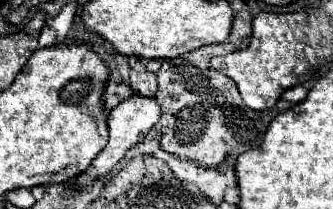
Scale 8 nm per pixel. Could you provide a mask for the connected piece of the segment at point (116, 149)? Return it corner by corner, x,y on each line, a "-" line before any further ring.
133,95
125,101
121,101
111,113
109,113
109,143
107,147
93,159
93,163
87,167
87,171
83,171
79,177
77,177
77,189
81,187
87,187
91,185
95,179
101,179
103,175
107,175
119,161
121,157
133,147
137,145
149,131
151,127
159,121
161,117
161,105
155,101
155,97
139,97
139,95

